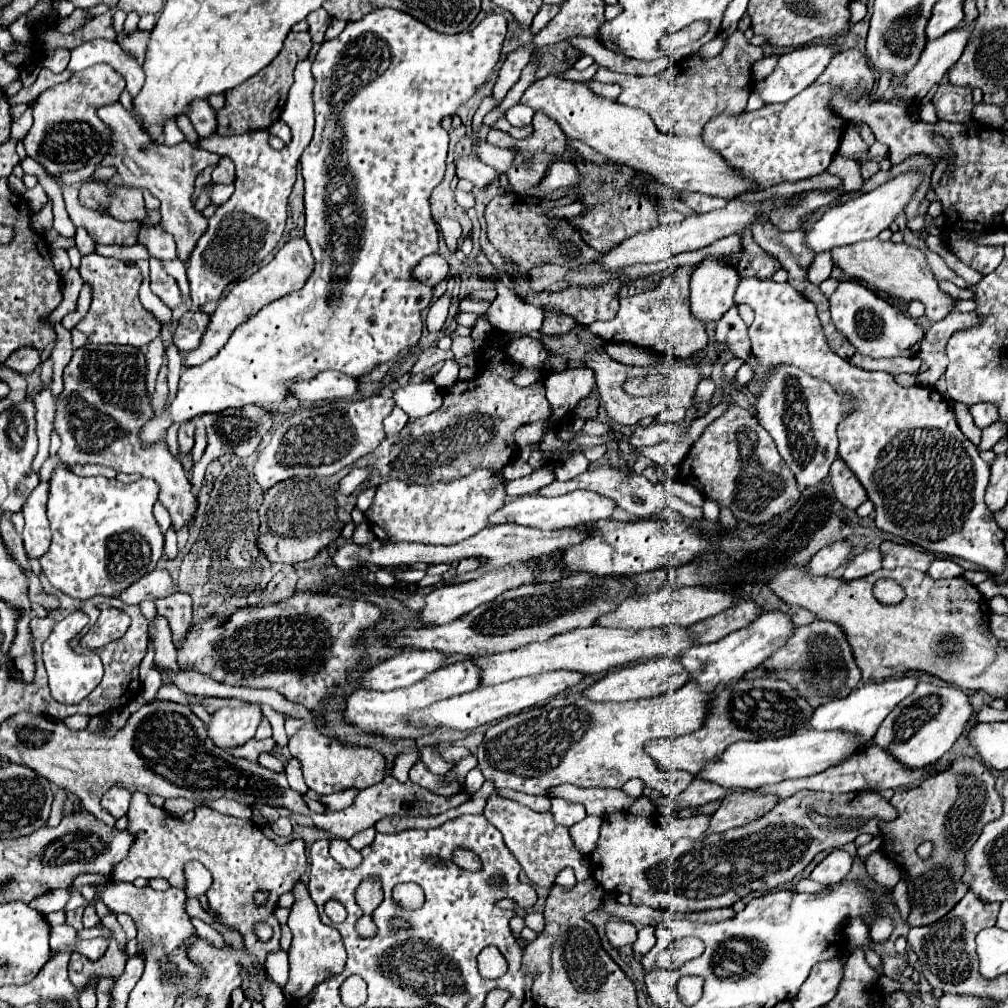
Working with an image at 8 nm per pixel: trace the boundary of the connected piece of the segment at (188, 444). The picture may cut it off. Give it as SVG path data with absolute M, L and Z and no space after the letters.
M190 420L188 424L182 424L178 430L178 442L180 442L180 450L182 452L190 452L194 446L194 420Z

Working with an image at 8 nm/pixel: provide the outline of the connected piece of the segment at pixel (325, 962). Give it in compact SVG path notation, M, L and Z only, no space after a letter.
M298 880L296 888L292 888L292 894L294 894L296 902L292 904L290 916L288 916L288 926L292 930L292 944L288 950L290 976L284 986L284 996L302 998L312 990L312 986L316 986L328 974L342 972L344 962L346 962L346 950L344 950L340 932L332 926L326 926L320 920L318 908L316 908L316 904L312 904L312 898L308 896L308 884L304 880Z

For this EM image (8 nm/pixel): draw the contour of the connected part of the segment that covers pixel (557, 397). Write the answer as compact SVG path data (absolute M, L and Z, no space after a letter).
M590 368L564 370L562 374L550 374L544 384L554 418L562 420L582 398L590 396L594 390L594 372Z

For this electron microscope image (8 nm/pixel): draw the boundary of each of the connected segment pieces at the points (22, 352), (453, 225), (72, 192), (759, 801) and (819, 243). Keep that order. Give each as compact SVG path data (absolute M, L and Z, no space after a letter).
M22 346L14 350L4 362L4 366L8 366L18 374L32 374L38 364L40 364L40 352L36 352L32 346Z
M436 220L436 224L440 226L448 248L454 252L458 248L458 240L460 240L460 234L462 234L460 224L456 220Z
M62 186L66 210L76 226L84 226L96 244L118 244L132 246L138 240L138 230L142 224L120 222L112 216L100 216L100 212L86 210L78 204L78 188Z
M742 790L730 794L714 812L710 832L724 832L728 828L750 824L752 820L758 820L760 816L770 812L776 802L780 802L780 798L768 796L766 792L758 790Z
M904 172L886 184L854 198L848 200L846 204L840 204L832 210L828 210L812 228L806 230L806 244L814 252L824 252L834 246L844 246L844 244L854 244L860 240L870 240L876 238L884 228L890 228L890 224L906 210L908 202L914 198L918 184L924 180L924 172Z

